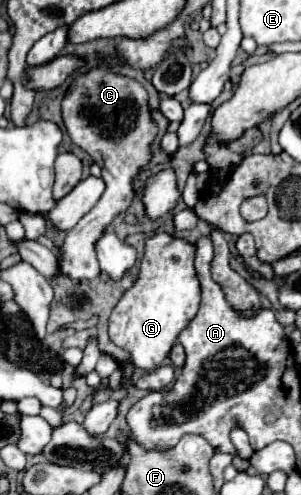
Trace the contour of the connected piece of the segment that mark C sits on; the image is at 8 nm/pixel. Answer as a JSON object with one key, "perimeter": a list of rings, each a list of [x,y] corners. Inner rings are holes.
{"perimeter":[[[102,55],[96,67],[78,75],[70,83],[68,93],[62,101],[62,117],[70,139],[78,147],[88,151],[88,155],[102,167],[102,179],[106,181],[106,191],[100,201],[78,221],[72,231],[68,231],[68,237],[60,247],[60,275],[66,275],[70,279],[92,279],[100,275],[100,265],[94,249],[96,239],[100,239],[100,235],[120,211],[126,211],[130,207],[136,195],[132,183],[152,159],[150,145],[158,135],[158,125],[150,115],[146,89],[136,79],[114,73],[110,61]]]}

